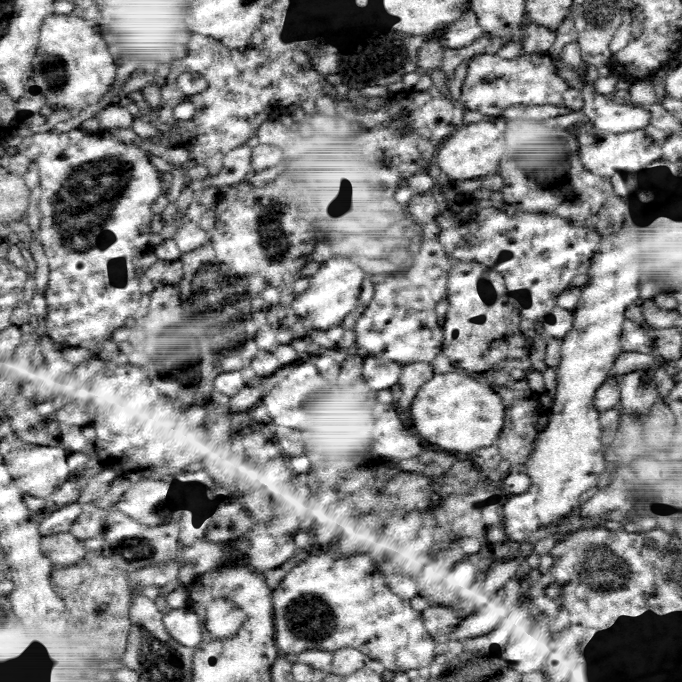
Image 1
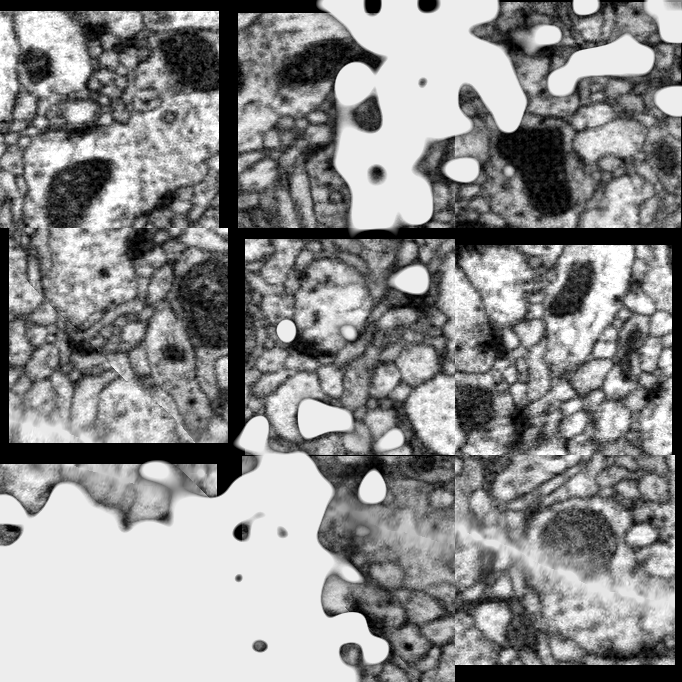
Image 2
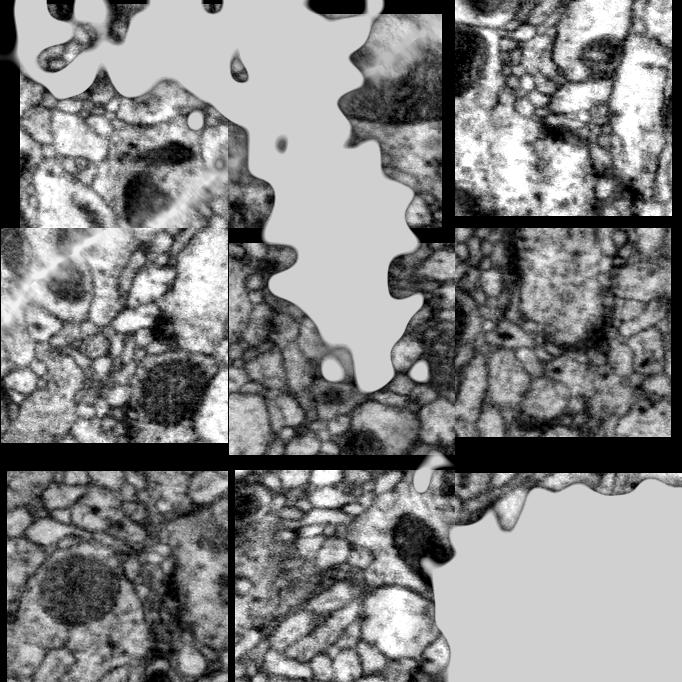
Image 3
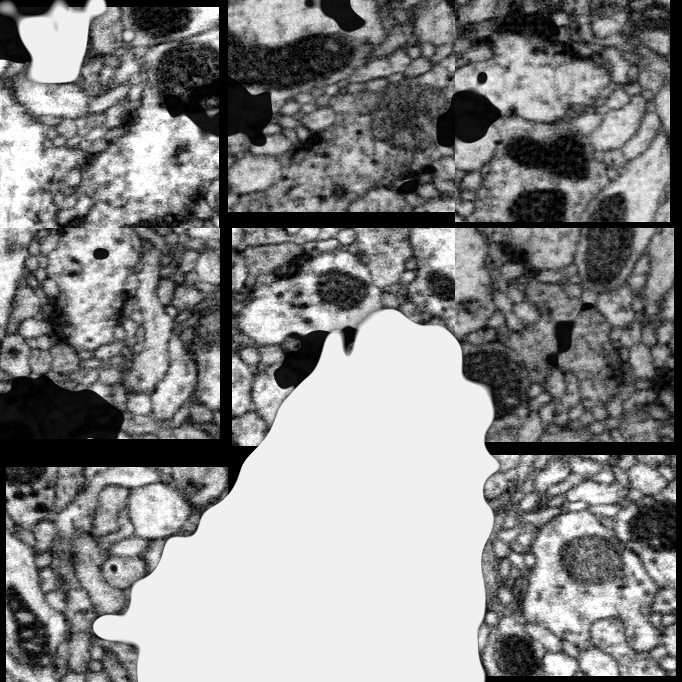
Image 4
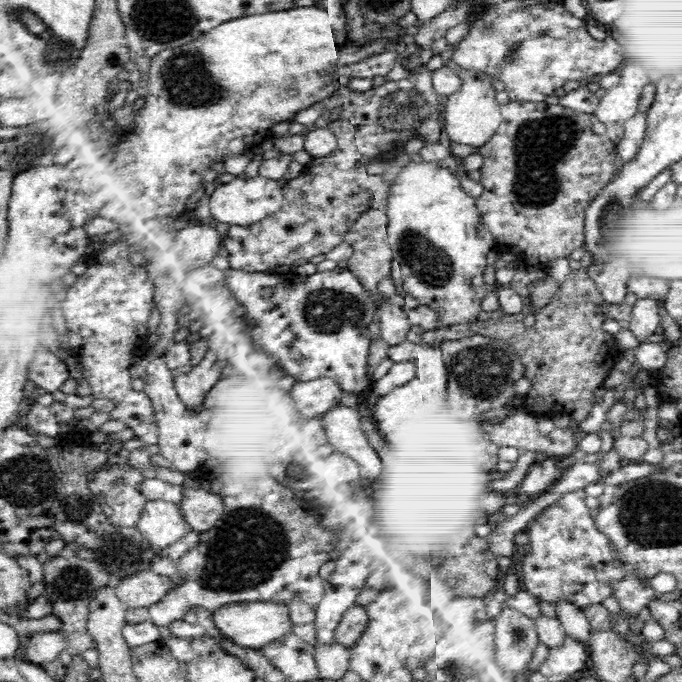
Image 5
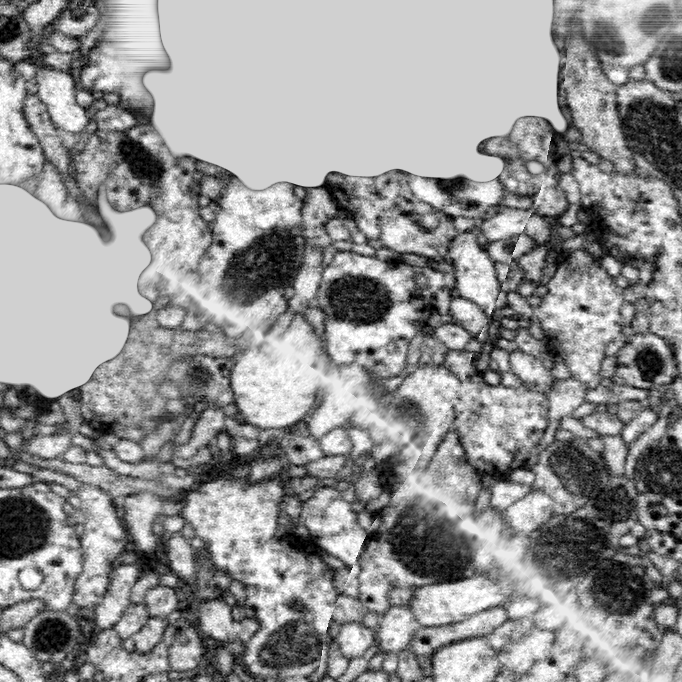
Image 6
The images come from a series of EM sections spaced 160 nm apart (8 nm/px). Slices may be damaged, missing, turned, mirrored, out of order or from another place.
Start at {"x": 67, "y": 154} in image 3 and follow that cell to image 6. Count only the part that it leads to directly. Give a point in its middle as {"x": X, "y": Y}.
{"x": 56, "y": 88}

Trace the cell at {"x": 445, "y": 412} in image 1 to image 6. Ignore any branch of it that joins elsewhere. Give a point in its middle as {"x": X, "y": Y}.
{"x": 270, "y": 391}

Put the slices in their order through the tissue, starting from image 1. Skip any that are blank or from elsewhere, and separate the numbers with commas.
1, 2, 3, 4, 5, 6

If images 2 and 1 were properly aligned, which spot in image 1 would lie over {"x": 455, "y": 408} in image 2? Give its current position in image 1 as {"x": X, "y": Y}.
{"x": 476, "y": 398}

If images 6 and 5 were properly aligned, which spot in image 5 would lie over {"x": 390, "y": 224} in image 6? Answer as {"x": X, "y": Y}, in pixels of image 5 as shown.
{"x": 298, "y": 241}

